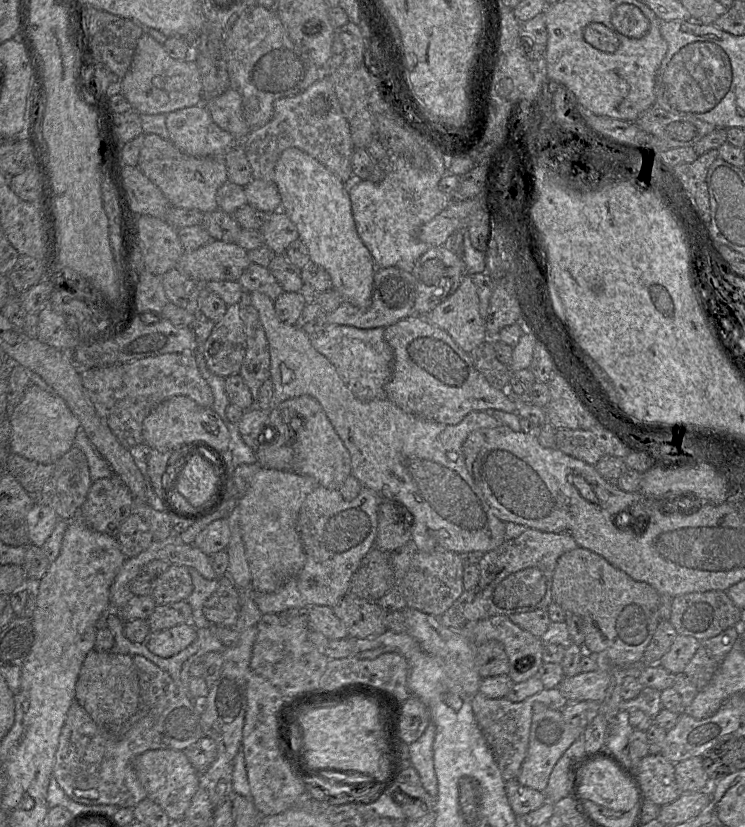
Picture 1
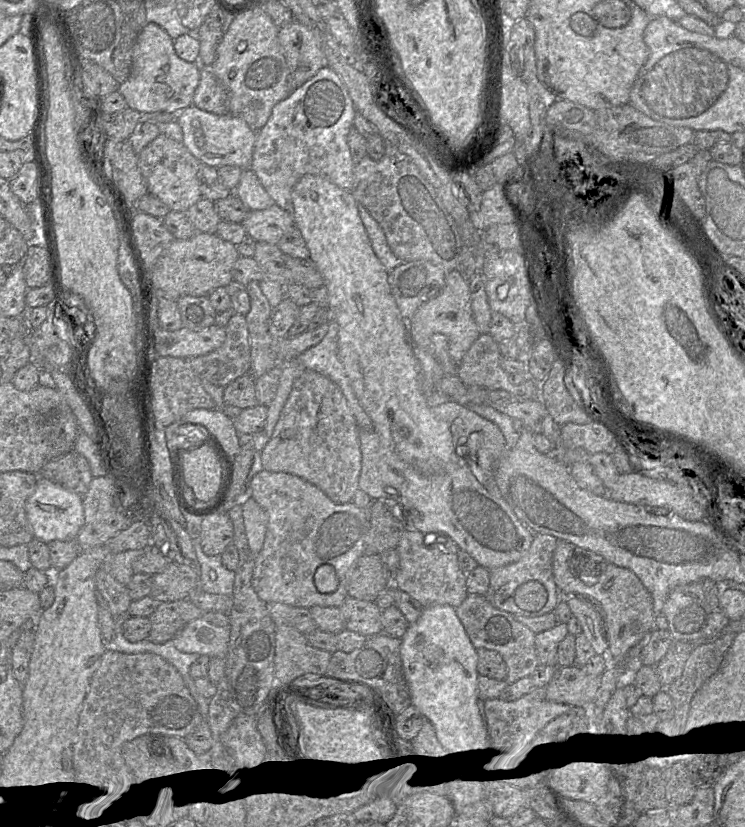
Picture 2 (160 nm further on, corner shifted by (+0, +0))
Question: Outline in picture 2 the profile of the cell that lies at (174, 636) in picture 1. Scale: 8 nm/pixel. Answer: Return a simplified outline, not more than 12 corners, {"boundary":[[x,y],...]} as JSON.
{"boundary":[[199,617],[172,639],[182,653],[224,660],[229,624]]}

